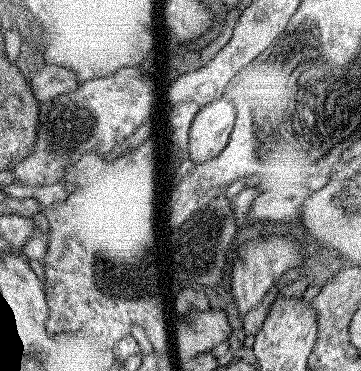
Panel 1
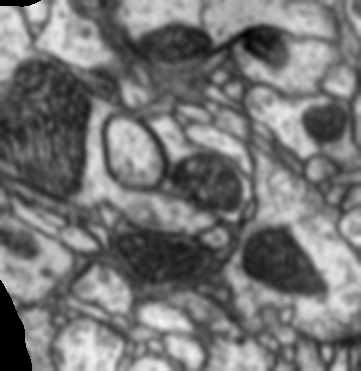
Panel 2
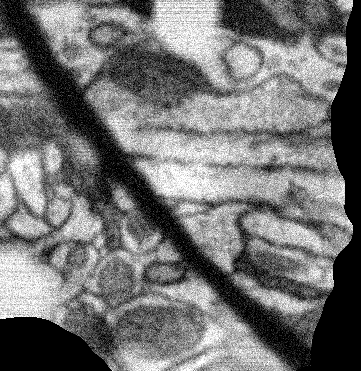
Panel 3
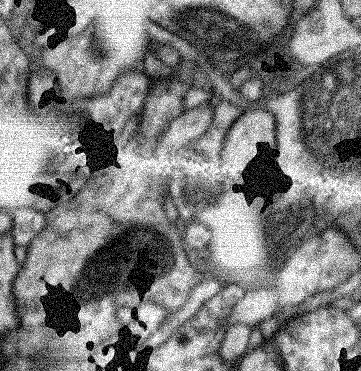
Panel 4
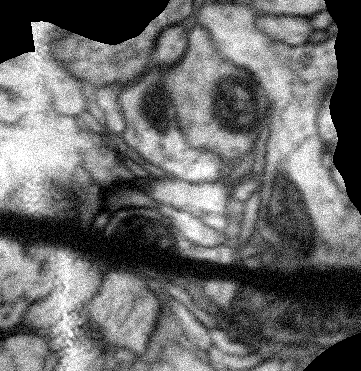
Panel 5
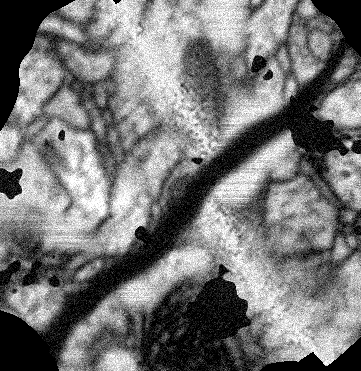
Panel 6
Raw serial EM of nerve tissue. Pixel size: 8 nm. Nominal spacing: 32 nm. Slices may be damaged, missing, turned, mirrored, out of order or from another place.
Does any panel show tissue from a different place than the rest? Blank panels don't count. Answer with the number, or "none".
3

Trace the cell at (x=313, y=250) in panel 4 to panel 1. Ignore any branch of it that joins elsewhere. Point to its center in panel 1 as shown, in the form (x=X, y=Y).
(x=262, y=265)

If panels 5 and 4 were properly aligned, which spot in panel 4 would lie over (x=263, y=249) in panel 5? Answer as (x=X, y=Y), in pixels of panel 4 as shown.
(x=242, y=73)

